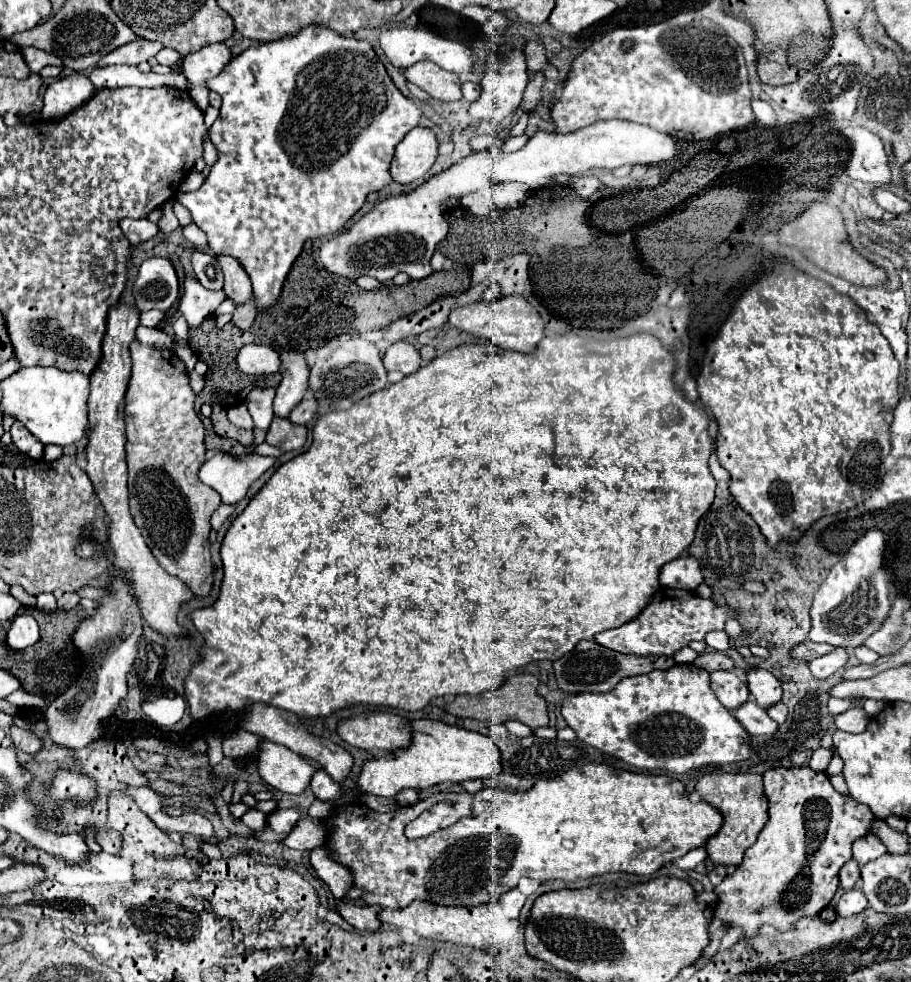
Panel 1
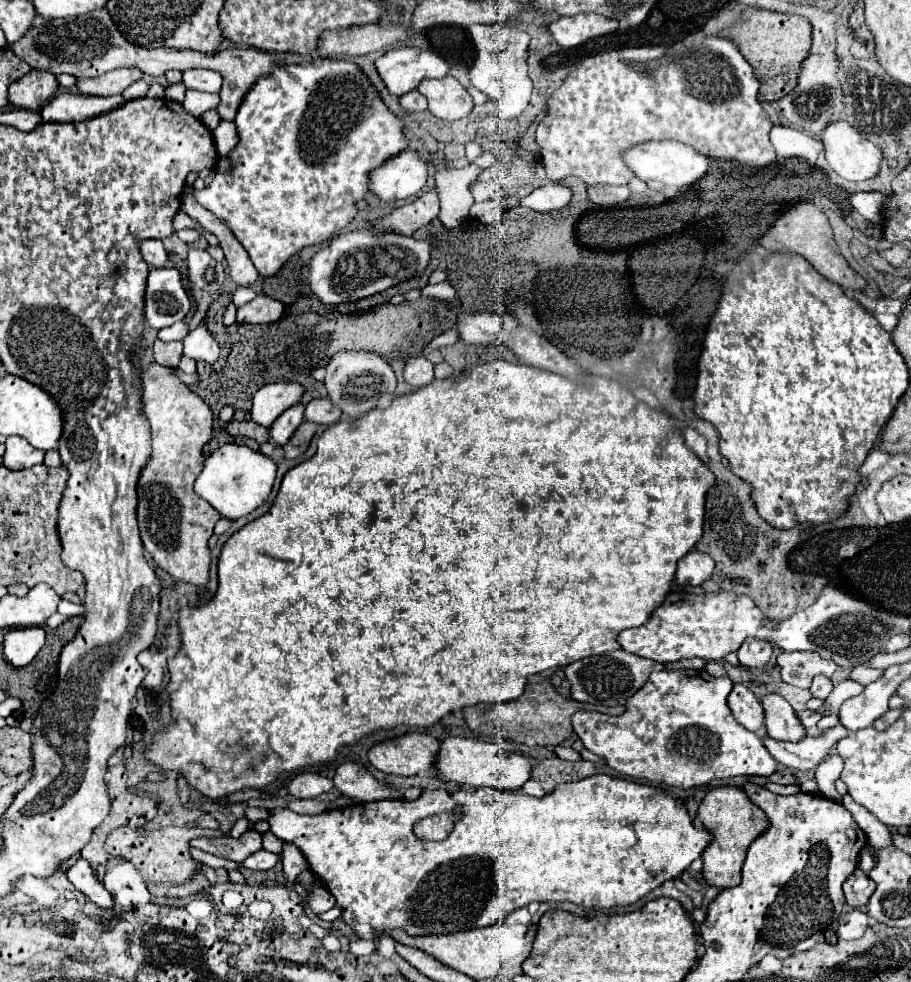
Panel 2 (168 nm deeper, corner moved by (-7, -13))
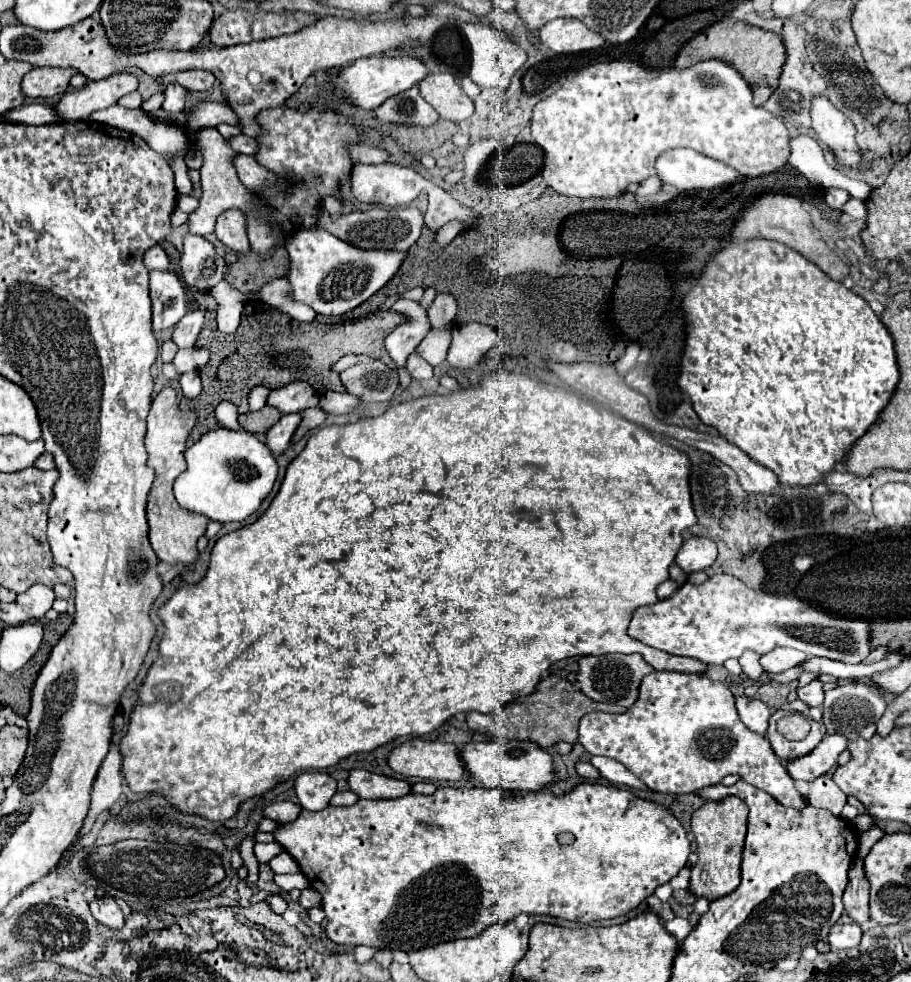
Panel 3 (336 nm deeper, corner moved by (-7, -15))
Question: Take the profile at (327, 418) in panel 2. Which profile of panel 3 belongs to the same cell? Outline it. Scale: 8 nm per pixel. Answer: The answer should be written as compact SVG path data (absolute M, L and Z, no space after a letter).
M326 392L320 398L318 406L322 406L322 410L326 410L328 414L348 414L358 408L358 404L358 396L352 396L348 392Z

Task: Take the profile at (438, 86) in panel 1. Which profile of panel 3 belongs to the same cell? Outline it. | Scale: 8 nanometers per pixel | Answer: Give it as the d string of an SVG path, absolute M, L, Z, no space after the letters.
M428 74L418 82L422 98L436 108L444 120L466 120L474 112L474 102L464 94L452 74Z

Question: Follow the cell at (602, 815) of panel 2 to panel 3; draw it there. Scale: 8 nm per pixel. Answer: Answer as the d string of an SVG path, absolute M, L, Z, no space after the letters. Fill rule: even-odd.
M580 784L572 792L554 796L552 792L506 792L506 790L488 790L488 788L438 788L432 796L422 794L406 794L390 800L364 800L360 798L354 806L328 806L318 812L302 810L298 820L282 824L274 832L276 842L284 846L284 850L298 862L302 874L310 880L310 886L322 894L322 910L326 914L326 930L324 934L336 942L346 946L372 946L372 948L390 948L390 950L418 950L426 946L436 946L442 942L458 940L458 938L474 938L484 928L492 924L504 924L514 920L518 914L544 914L564 920L578 920L590 924L594 920L606 920L624 916L634 910L642 900L646 900L660 884L670 882L688 862L692 846L686 838L686 830L682 824L662 806L642 800L634 796L630 790L622 790L616 786L602 784ZM562 834L570 834L572 842L562 844Z

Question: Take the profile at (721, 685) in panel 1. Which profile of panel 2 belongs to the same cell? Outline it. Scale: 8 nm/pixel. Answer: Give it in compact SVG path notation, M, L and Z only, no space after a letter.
M734 684L732 692L728 696L728 706L738 724L742 724L746 730L750 730L754 734L762 734L764 710L752 690L748 690L744 684Z

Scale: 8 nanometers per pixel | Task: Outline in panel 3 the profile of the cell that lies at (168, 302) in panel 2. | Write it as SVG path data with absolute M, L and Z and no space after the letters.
M150 272L154 332L172 328L188 312L184 294L184 286L174 272Z

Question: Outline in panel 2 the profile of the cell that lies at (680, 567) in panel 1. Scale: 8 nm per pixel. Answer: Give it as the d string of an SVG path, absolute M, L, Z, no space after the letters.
M690 552L678 562L676 570L676 584L684 586L702 586L714 570L714 560L700 552Z

